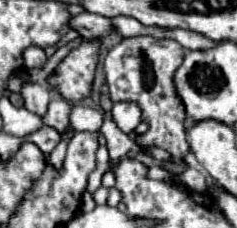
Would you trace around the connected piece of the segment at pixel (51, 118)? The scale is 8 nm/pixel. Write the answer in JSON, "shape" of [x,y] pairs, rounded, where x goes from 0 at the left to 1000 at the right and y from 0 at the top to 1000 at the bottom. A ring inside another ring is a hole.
{"shape":[[[270,434],[219,443],[203,469],[203,496],[186,504],[186,548],[211,548],[245,566],[253,583],[278,583],[287,575],[287,478],[295,461]]]}

